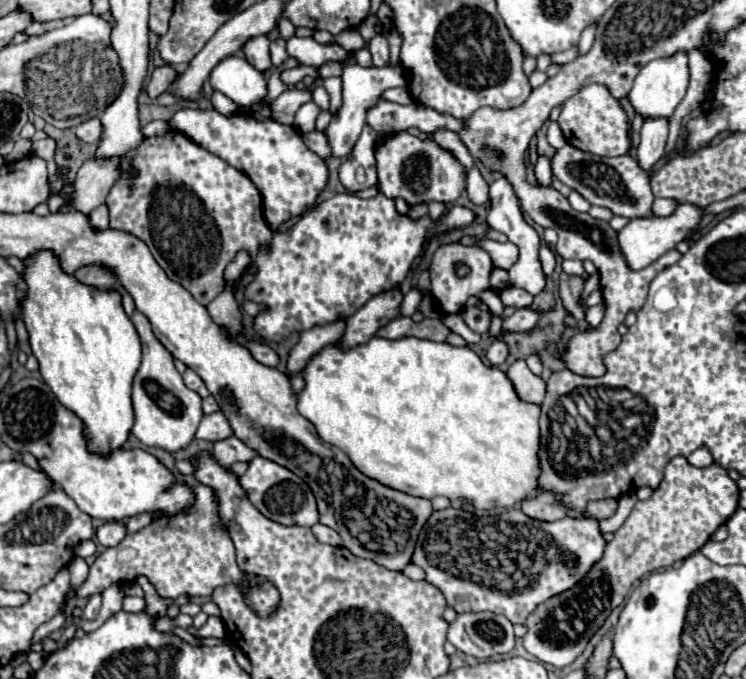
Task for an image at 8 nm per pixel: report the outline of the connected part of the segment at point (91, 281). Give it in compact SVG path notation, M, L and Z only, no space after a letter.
M94 265L78 269L76 277L84 285L90 285L90 287L96 287L96 289L110 289L110 287L114 287L114 283L118 283L118 279L108 269L94 267Z

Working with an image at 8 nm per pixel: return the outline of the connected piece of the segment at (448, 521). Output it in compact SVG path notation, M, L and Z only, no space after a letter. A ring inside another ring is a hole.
M442 509L434 511L420 531L416 549L410 563L418 565L426 573L426 581L442 591L448 607L456 613L464 611L492 611L508 617L512 623L524 623L528 613L536 609L542 601L574 587L590 567L602 557L606 541L600 533L598 521L594 519L558 519L552 523L536 521L526 517L520 509L508 509L494 517L476 517L462 509ZM498 589L522 589L512 593L502 593Z

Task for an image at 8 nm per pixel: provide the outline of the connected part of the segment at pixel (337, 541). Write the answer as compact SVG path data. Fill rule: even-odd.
M316 523L316 525L312 527L312 533L316 535L316 539L318 539L320 543L328 543L328 545L334 545L334 547L342 547L342 539L340 539L340 535L338 535L334 529L326 527L326 525Z

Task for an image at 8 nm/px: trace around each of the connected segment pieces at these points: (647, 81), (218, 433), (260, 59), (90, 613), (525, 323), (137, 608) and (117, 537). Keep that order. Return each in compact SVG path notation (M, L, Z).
M676 53L666 59L650 61L638 73L628 99L640 117L644 117L644 119L646 117L666 117L670 121L678 103L686 95L686 87L688 87L688 57L684 53Z
M220 411L212 415L204 415L196 429L196 439L206 439L206 441L218 441L230 435L232 435L232 429Z
M260 35L260 37L252 37L252 39L246 41L246 45L242 47L242 51L244 51L248 63L254 65L258 71L270 69L268 45L270 45L270 39L268 39L266 35Z
M92 595L90 599L88 599L88 603L86 603L86 607L84 607L84 619L94 619L96 615L98 615L98 611L100 611L100 605L102 605L102 597L100 595Z
M518 309L514 315L510 315L504 321L504 333L518 333L518 331L526 331L532 329L542 317L540 309Z
M124 597L122 609L128 613L140 613L144 609L144 599L142 597Z
M106 521L96 529L96 537L104 547L114 547L126 537L126 525L122 521Z

